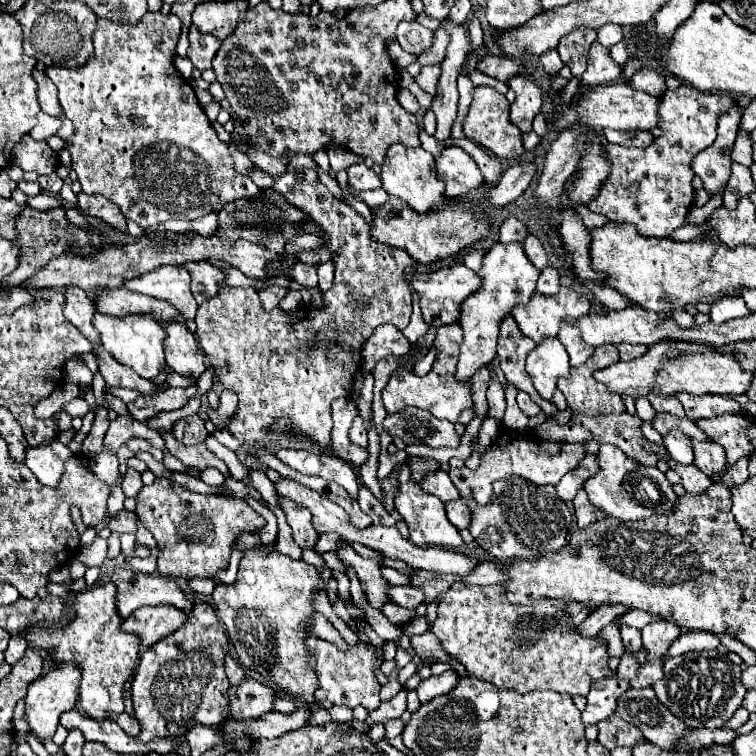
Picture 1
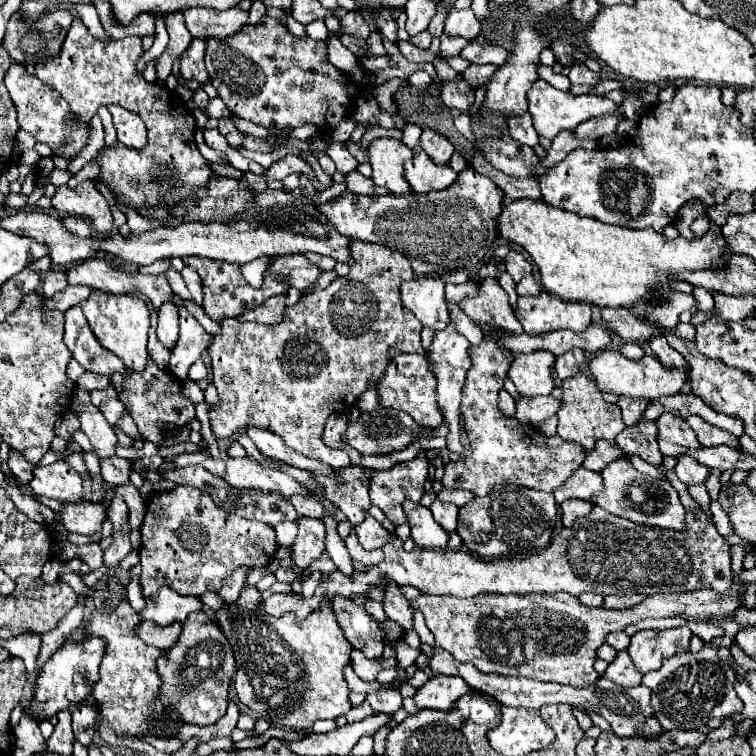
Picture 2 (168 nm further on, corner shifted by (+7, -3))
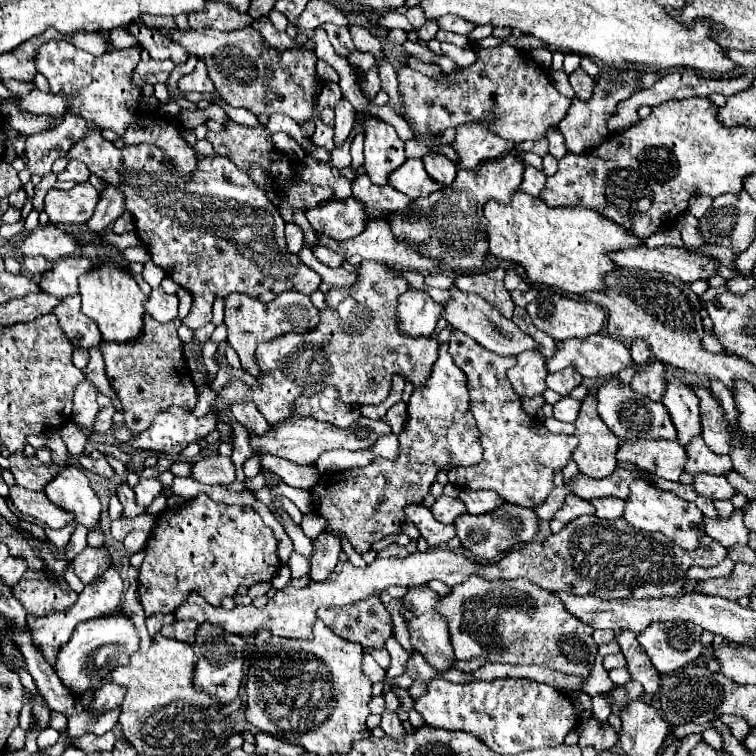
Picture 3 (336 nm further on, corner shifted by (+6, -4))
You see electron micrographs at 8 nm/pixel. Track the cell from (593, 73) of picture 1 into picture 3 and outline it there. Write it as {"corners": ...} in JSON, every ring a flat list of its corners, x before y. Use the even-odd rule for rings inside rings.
{"corners":[[577,68,575,72,569,74,569,82,575,90,575,96,581,98,581,100,589,100,591,94,593,94,593,88,595,88,595,80,581,68]]}

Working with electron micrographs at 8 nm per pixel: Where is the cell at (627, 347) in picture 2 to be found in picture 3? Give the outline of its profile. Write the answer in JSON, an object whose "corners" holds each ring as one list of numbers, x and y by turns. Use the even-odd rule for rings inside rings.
{"corners":[[633,340,629,346,629,352,631,352,631,358,637,360,635,364,645,364,649,360,649,348,643,340]]}

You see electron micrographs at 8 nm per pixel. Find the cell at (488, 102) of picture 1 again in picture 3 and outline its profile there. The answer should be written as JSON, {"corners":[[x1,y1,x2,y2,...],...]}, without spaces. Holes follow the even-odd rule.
{"corners":[[525,166,521,190,523,190,525,194,539,196,541,190,543,190,543,186,545,186,545,180,547,180,547,176,543,174,543,170,537,170,537,168,533,168,533,166]]}

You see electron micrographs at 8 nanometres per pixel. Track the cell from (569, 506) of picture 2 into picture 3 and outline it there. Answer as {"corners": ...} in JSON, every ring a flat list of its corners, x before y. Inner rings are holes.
{"corners":[[569,494,569,496,565,498,563,506,561,506,561,508,557,510,557,514,553,516,553,520,551,520,551,530,557,534,559,530,563,530,565,524,569,524,571,520,575,520,577,516,593,514,593,512,595,512,595,508,593,508,587,500,575,496,575,494]]}

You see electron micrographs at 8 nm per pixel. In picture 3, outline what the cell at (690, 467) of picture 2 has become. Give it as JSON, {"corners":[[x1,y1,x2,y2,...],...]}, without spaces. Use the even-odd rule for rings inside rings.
{"corners":[[695,474,693,476,693,484,697,494,707,496,711,500,729,500,735,490,731,488,731,484,727,484,725,476,715,476,715,474]]}

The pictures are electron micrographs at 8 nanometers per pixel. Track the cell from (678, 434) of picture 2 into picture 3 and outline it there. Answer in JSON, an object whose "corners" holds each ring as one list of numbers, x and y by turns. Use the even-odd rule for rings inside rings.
{"corners":[[695,436,695,440,691,440,691,444,687,444,685,452,687,452,685,472,689,472,689,474,699,474,699,472,729,474,731,472,731,458,711,452,701,436]]}

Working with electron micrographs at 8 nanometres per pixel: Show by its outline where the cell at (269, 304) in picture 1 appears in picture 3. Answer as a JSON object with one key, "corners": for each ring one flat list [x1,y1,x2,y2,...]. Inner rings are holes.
{"corners":[[295,290,281,292,275,300,267,302,267,304,263,304,259,300,253,300,245,294,231,294,225,300,225,326,227,326,227,332,229,332,227,340,237,350,241,366,253,376,259,374,259,370,251,362,259,342,273,340,273,338,277,338,285,332,307,332,317,322,319,322,319,310,311,304,311,300,305,294,295,292]]}

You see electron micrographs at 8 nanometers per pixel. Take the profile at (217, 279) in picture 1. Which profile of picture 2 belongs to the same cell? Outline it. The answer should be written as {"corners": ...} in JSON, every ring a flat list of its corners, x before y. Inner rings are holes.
{"corners":[[168,269,164,275,166,275,166,279,168,279,168,283,170,283,170,287,172,287,172,291,174,291,176,295,180,295,180,297,184,297,184,299,190,299,190,293,188,293,188,289,186,289,186,285,184,285,184,279,182,279,182,275,180,275,178,271]]}

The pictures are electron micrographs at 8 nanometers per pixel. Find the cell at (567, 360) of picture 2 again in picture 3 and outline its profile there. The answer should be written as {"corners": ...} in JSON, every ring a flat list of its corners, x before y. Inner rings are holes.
{"corners":[[567,368,567,370,563,370,563,372,549,374,549,376,547,376,547,386,549,386,551,390,555,390,557,394,567,396,575,386,581,384,581,380,583,380,583,378,579,376,579,372,575,372,575,368]]}

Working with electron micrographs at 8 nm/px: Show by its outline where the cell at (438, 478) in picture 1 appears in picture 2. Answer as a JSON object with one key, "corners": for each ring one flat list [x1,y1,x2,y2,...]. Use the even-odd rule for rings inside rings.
{"corners":[[444,487,440,491,440,501,448,501,448,503,454,503,458,507,468,505,472,499,474,499,474,495,470,491,466,491,466,489,446,489]]}

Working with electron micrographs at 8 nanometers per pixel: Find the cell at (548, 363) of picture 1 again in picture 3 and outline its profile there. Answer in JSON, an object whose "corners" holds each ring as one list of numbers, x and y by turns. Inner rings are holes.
{"corners":[[527,350,517,356,517,364,507,370,507,378,519,396,541,396,547,386,547,362,539,350]]}

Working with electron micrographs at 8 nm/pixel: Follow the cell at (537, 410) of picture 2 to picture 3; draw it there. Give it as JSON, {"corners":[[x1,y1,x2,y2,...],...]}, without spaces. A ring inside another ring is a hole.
{"corners":[[571,396,561,398,557,404,553,404,553,418,561,420,561,422,573,422,577,418,581,402,573,400]]}

